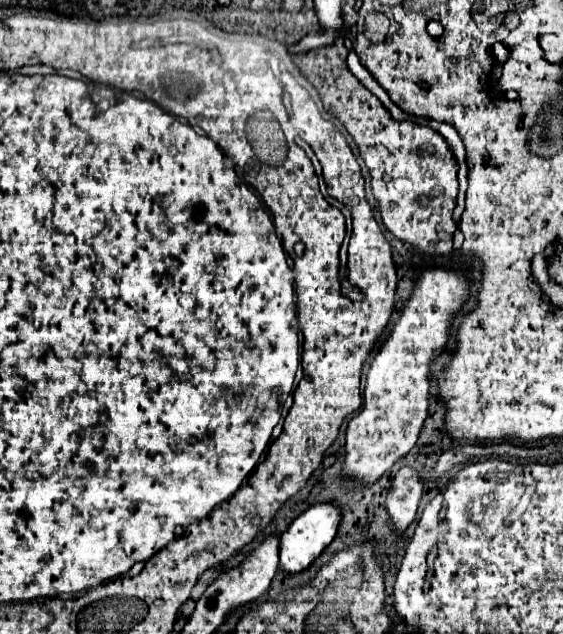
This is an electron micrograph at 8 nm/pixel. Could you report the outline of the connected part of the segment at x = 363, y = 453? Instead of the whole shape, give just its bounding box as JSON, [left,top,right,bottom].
[342,266,468,486]

